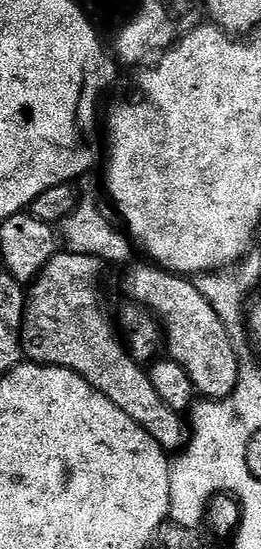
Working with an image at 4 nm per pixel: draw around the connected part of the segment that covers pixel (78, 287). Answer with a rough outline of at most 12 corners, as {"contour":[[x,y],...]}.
{"contour":[[59,251],[24,296],[21,351],[72,370],[163,452],[187,421],[126,353],[103,261]]}

